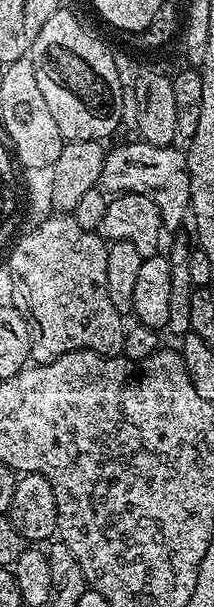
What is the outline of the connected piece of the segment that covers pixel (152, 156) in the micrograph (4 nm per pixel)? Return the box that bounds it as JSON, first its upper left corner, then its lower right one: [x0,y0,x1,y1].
[100,141,191,232]

